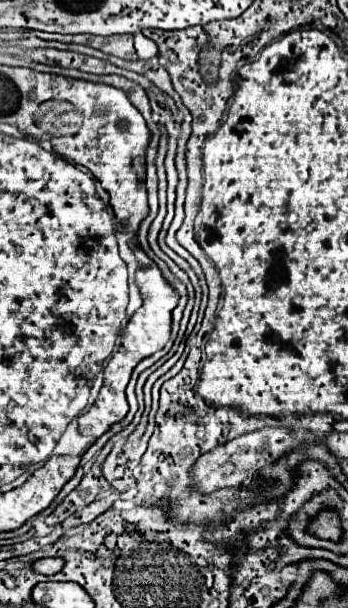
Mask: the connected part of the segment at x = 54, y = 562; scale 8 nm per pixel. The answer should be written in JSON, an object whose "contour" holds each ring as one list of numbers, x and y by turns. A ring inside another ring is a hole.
{"contour":[[60,557,38,559,38,561,34,563,34,567,36,567,36,571,42,573,42,575,56,575,58,571,62,571,62,567,64,567,64,559,60,559]]}

